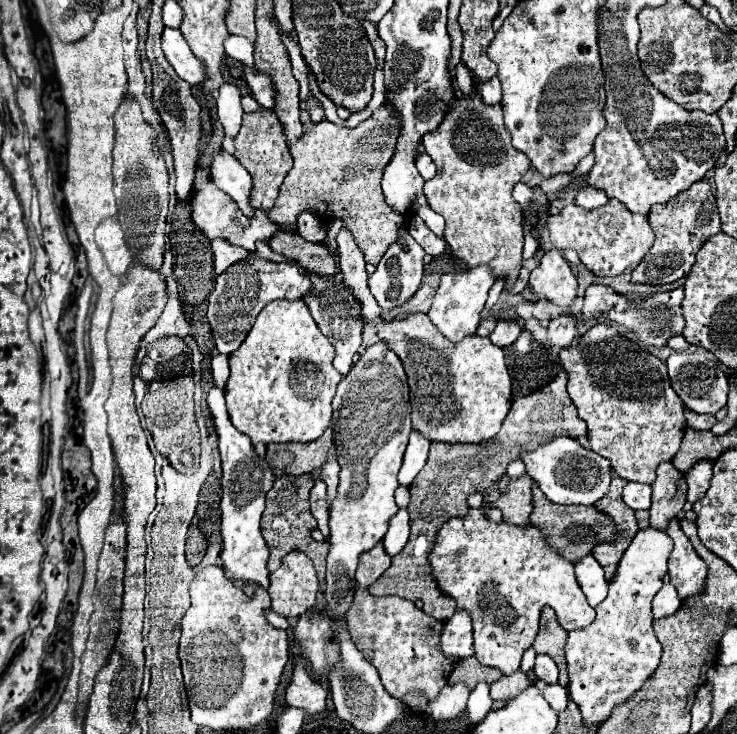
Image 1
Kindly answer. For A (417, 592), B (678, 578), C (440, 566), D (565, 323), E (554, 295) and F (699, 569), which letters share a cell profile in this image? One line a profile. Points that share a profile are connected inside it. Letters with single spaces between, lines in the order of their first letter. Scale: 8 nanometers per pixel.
A
B F
C
D
E

